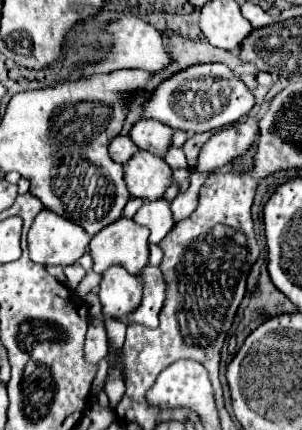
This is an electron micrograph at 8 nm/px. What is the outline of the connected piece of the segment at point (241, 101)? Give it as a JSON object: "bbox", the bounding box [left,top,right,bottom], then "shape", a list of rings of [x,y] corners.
{"bbox":[143,63,255,133],"shape":[[[201,63],[185,67],[167,77],[143,103],[143,117],[161,121],[171,129],[187,133],[205,133],[223,129],[245,117],[255,105],[253,93],[247,85],[223,63]]]}

